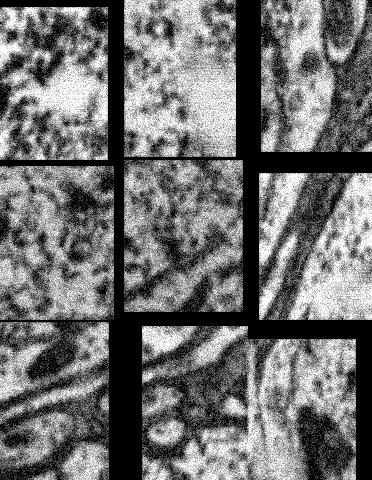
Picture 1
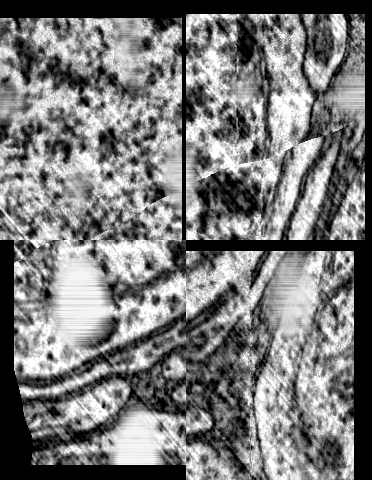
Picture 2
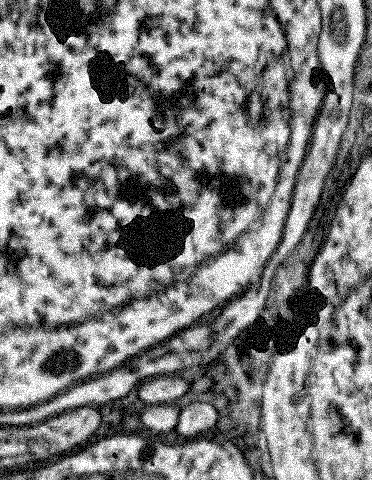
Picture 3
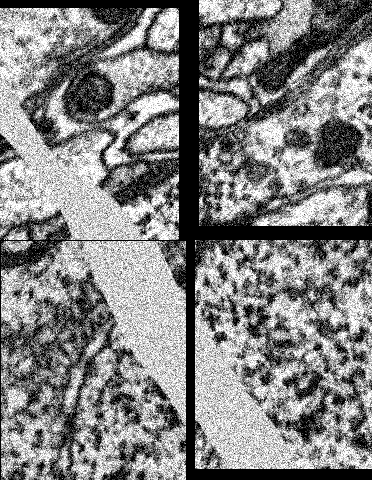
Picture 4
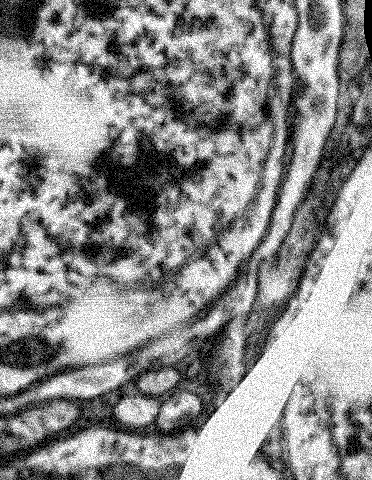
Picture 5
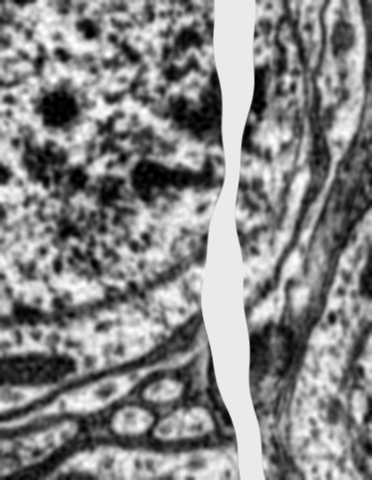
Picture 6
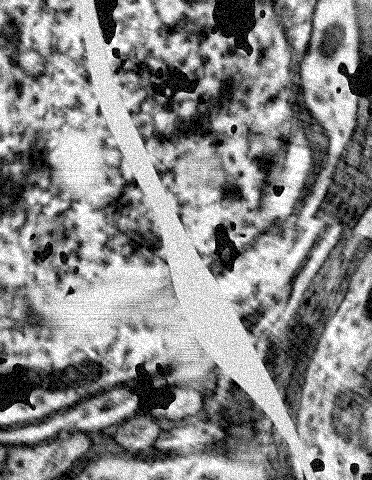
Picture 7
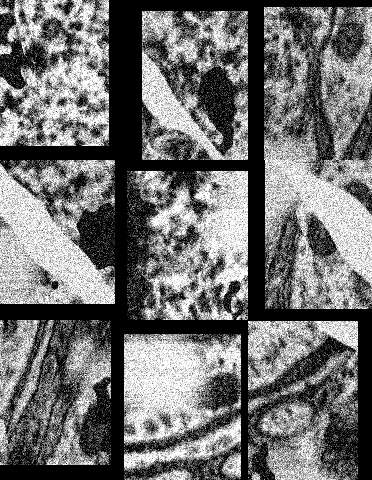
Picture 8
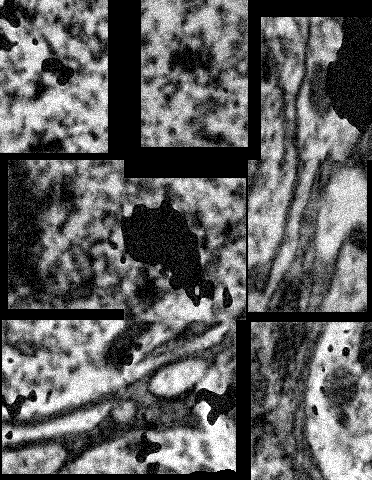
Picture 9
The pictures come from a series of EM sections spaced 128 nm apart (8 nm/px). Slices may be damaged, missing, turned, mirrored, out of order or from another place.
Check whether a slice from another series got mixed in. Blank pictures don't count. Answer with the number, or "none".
4

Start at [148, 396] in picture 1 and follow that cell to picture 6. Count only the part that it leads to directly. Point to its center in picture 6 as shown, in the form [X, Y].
[165, 389]

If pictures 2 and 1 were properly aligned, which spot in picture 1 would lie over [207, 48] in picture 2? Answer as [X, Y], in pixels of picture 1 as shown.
[199, 40]

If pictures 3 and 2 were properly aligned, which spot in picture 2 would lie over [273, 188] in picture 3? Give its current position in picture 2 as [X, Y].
[278, 195]

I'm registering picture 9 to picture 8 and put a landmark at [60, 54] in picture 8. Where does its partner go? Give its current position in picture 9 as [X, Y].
[202, 91]

